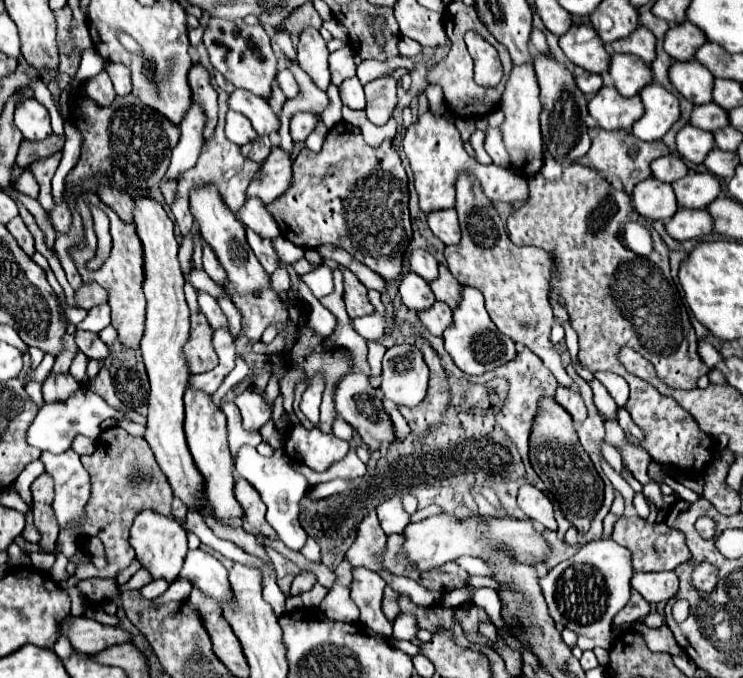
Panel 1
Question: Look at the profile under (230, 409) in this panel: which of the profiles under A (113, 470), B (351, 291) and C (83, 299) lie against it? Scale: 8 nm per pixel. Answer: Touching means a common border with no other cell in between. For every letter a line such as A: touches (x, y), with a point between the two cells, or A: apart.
A: apart
B: apart
C: apart

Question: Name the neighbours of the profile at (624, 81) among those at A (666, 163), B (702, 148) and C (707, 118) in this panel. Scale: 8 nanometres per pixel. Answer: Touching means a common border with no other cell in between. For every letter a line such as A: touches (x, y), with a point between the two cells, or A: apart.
A: apart
B: apart
C: apart

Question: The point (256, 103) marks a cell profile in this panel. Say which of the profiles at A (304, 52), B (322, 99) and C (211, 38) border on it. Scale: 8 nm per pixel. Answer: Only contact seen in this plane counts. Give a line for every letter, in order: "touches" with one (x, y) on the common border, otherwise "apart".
A: apart
B: touches (279, 122)
C: touches (253, 93)

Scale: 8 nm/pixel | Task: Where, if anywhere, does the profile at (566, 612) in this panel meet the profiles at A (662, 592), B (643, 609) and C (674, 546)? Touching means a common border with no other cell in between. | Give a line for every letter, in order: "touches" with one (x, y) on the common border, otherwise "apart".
A: touches (630, 580)
B: touches (620, 610)
C: touches (626, 549)

